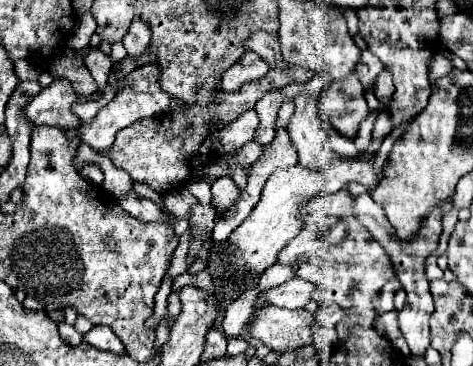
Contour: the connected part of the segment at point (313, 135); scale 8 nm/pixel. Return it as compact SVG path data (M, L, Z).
M299 92L293 98L295 114L291 116L291 122L287 126L287 132L289 132L291 140L293 140L293 146L297 146L299 162L303 166L309 166L309 168L323 168L331 154L335 154L339 158L353 158L353 156L357 156L355 142L351 138L345 138L343 134L337 134L337 130L333 130L333 126L329 126L329 122L321 120L321 116L317 114L317 98L319 98L317 94Z

